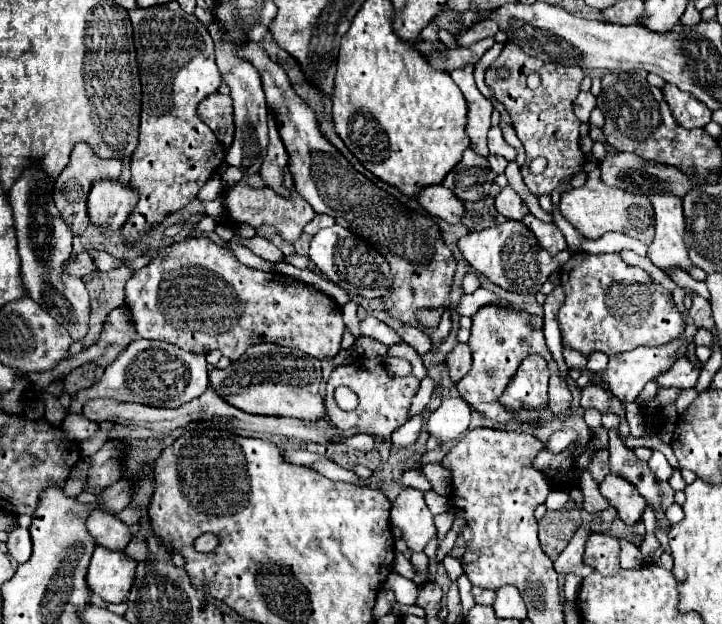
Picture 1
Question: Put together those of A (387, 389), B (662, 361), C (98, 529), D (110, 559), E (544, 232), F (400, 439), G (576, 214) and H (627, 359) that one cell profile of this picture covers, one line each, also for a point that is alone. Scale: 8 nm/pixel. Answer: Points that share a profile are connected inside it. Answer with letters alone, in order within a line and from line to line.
A
B H
C
D
E
F
G

